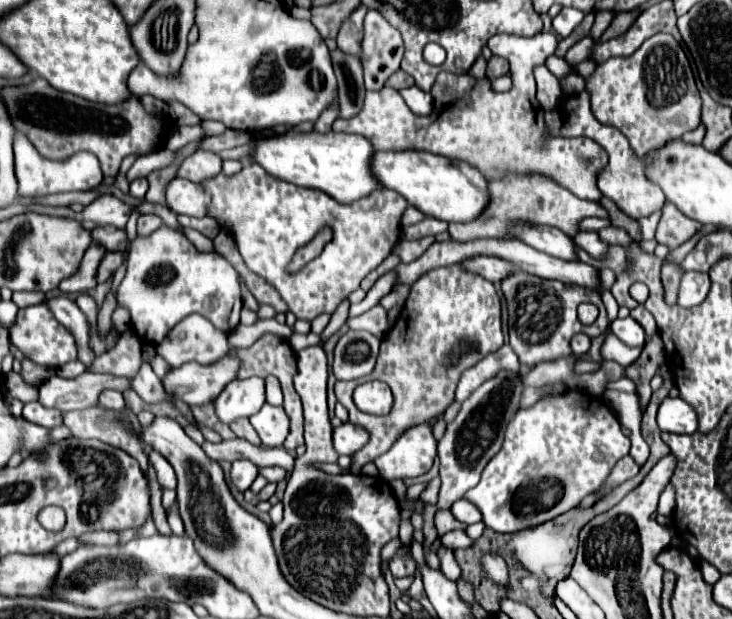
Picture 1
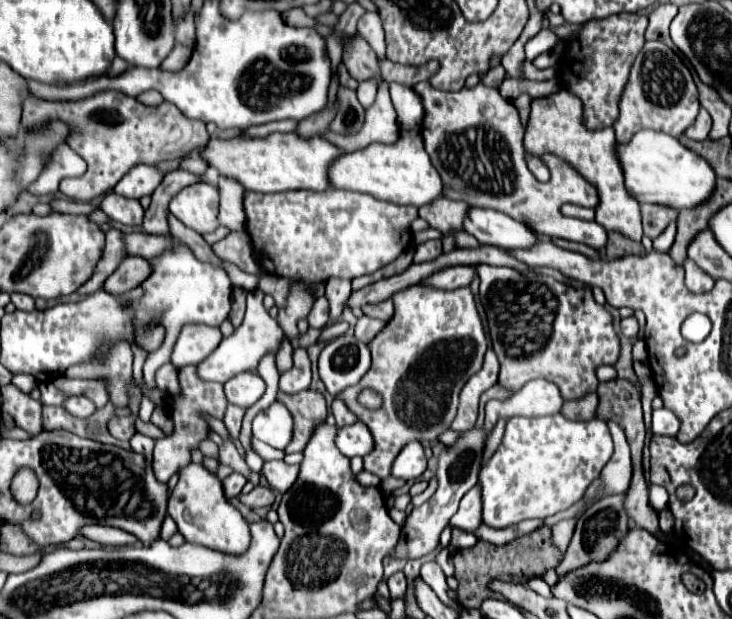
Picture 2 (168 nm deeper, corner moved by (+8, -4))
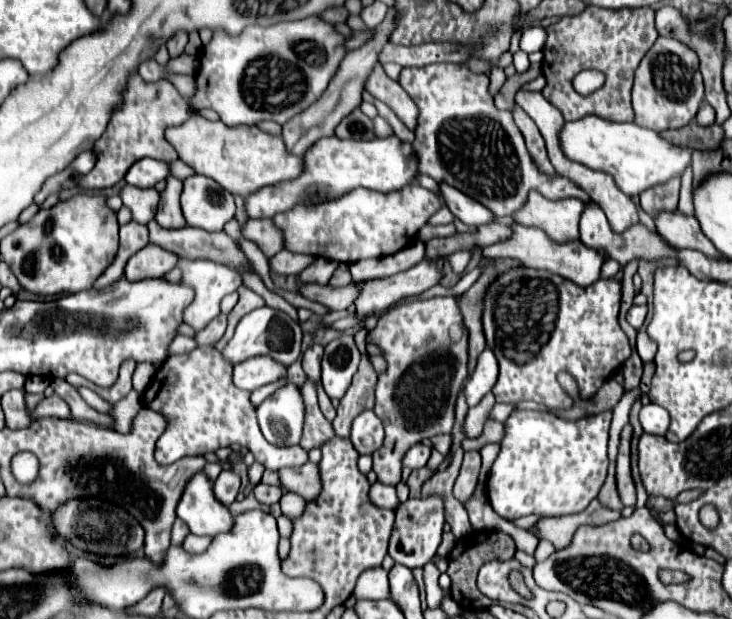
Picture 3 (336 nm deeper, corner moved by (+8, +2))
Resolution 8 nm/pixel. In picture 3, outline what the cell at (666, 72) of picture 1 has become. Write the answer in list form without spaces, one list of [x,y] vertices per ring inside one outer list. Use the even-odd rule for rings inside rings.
[[[658,37],[656,43],[642,57],[634,75],[632,89],[634,123],[640,127],[654,129],[658,133],[666,129],[680,129],[696,117],[702,101],[704,101],[704,85],[702,75],[698,71],[696,53],[676,39]]]

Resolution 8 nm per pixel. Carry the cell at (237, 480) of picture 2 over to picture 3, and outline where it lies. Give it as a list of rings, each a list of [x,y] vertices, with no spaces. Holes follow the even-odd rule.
[[[232,469],[222,471],[222,473],[218,475],[218,479],[214,481],[214,495],[216,495],[216,499],[220,499],[220,503],[224,503],[224,505],[230,505],[230,503],[236,499],[238,489],[240,489],[240,475],[234,473]]]

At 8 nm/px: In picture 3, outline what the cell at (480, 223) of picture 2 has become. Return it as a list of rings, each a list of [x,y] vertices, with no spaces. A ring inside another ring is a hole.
[[[446,183],[440,185],[442,189],[442,197],[446,201],[446,207],[462,221],[466,223],[468,227],[482,227],[482,225],[490,225],[496,221],[496,215],[484,207],[482,203],[478,203],[476,199],[470,199],[468,195],[464,195],[462,191],[454,189],[454,187],[448,187]]]

